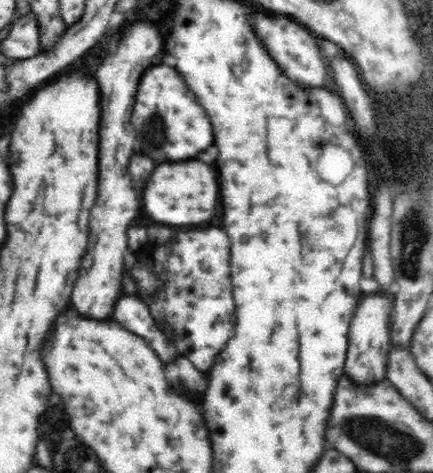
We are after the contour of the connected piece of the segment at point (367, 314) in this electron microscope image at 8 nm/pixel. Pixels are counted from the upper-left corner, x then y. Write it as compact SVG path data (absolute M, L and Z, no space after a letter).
M380 289L379 291L368 293L359 300L354 316L349 324L348 352L344 364L344 373L346 373L352 381L356 381L358 385L364 385L365 388L368 388L368 385L379 383L381 380L386 379L387 352L391 339L390 322L393 318L394 304L394 290L386 293L386 291Z

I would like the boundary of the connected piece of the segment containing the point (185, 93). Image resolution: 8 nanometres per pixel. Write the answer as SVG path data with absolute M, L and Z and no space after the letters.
M170 64L146 68L140 74L133 102L131 125L138 132L135 136L136 152L154 160L192 160L208 146L212 146L212 124L202 106L198 106L190 87L182 75Z

